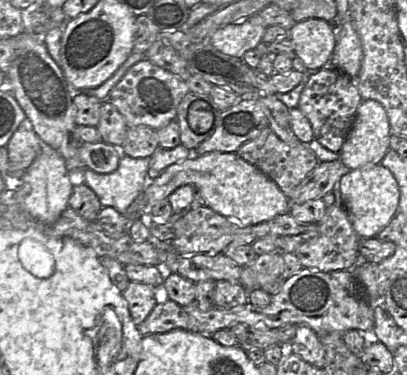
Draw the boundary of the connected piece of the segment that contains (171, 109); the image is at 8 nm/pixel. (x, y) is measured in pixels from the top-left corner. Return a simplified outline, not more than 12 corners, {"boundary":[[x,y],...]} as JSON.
{"boundary":[[147,59],[108,101],[128,128],[175,120],[186,82]]}

